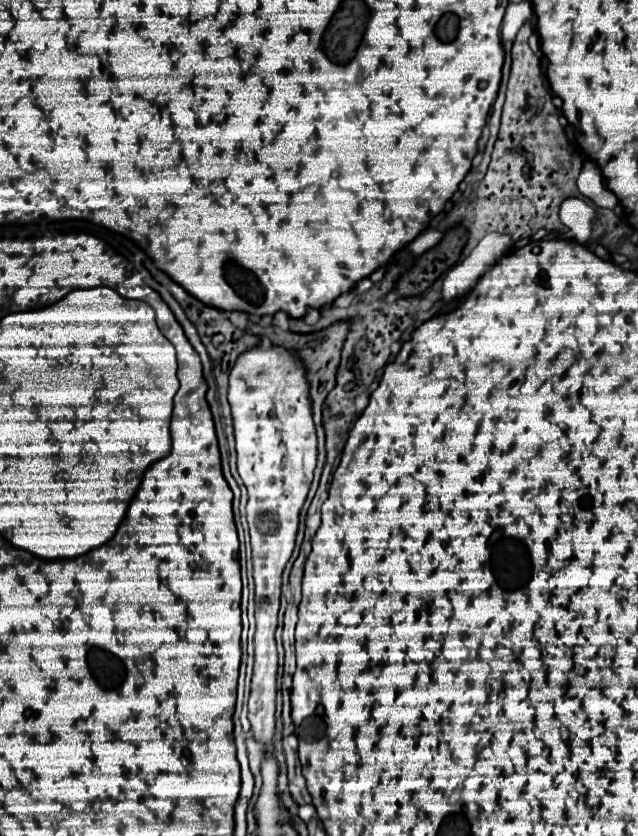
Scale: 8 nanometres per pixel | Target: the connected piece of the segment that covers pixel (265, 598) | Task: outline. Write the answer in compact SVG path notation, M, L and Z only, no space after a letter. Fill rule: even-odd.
M255 347L247 353L243 353L235 367L231 369L229 375L229 405L231 405L231 415L233 415L233 427L235 427L235 447L237 447L237 469L239 475L247 487L247 521L249 521L249 533L251 533L251 549L253 549L253 577L255 577L255 621L257 621L257 631L255 631L255 663L253 663L253 679L251 679L251 695L249 695L249 721L251 721L251 731L255 739L267 747L271 747L271 739L275 733L275 695L277 695L277 647L275 647L275 629L277 629L277 611L279 611L279 595L281 595L281 573L285 569L285 563L289 561L293 547L295 547L295 537L297 537L297 527L299 527L299 513L305 503L307 491L313 481L313 469L317 463L317 437L315 437L315 425L311 419L311 399L307 399L307 383L303 383L303 371L299 371L299 363L295 363L295 357L283 349L283 347Z

